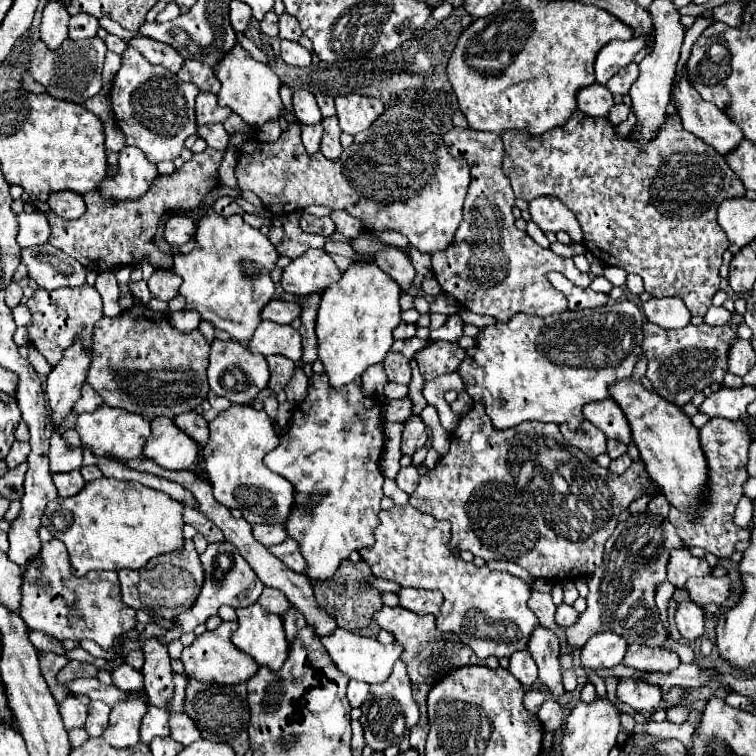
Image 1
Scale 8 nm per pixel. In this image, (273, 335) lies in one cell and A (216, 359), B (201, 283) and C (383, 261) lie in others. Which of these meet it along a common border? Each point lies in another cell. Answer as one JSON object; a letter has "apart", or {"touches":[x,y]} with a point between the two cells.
{"A":{"touches":[255,352]},"B":{"touches":[254,330]},"C":"apart"}

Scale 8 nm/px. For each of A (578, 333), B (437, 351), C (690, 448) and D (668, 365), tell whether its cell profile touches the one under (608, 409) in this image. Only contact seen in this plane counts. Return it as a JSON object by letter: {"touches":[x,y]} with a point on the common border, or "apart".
{"A":{"touches":[591,402]},"B":"apart","C":{"touches":[624,416]},"D":"apart"}

